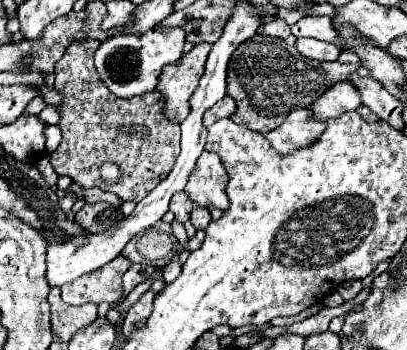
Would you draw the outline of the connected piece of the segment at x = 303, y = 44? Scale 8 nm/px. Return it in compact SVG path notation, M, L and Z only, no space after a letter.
M298 38L296 48L306 58L314 58L314 60L338 60L338 56L342 52L338 46L316 40L316 38Z

